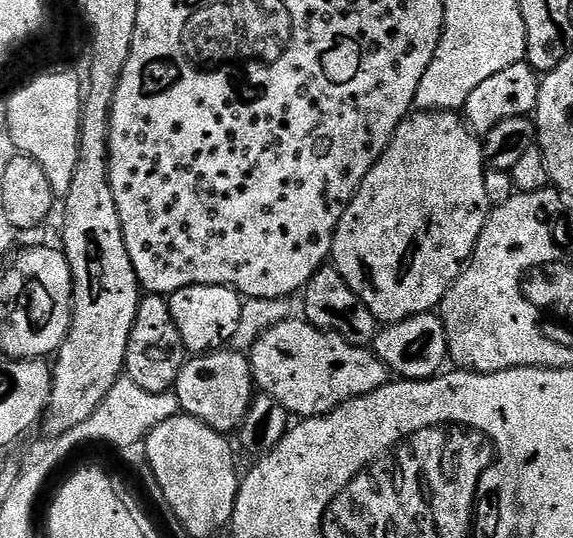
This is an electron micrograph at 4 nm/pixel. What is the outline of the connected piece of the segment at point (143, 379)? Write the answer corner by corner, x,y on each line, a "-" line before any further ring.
146,294
138,303
132,336
128,336
125,377
136,380
136,384
140,384
144,392
164,394
173,391
178,373
187,360
188,351
172,320
169,301
161,294

